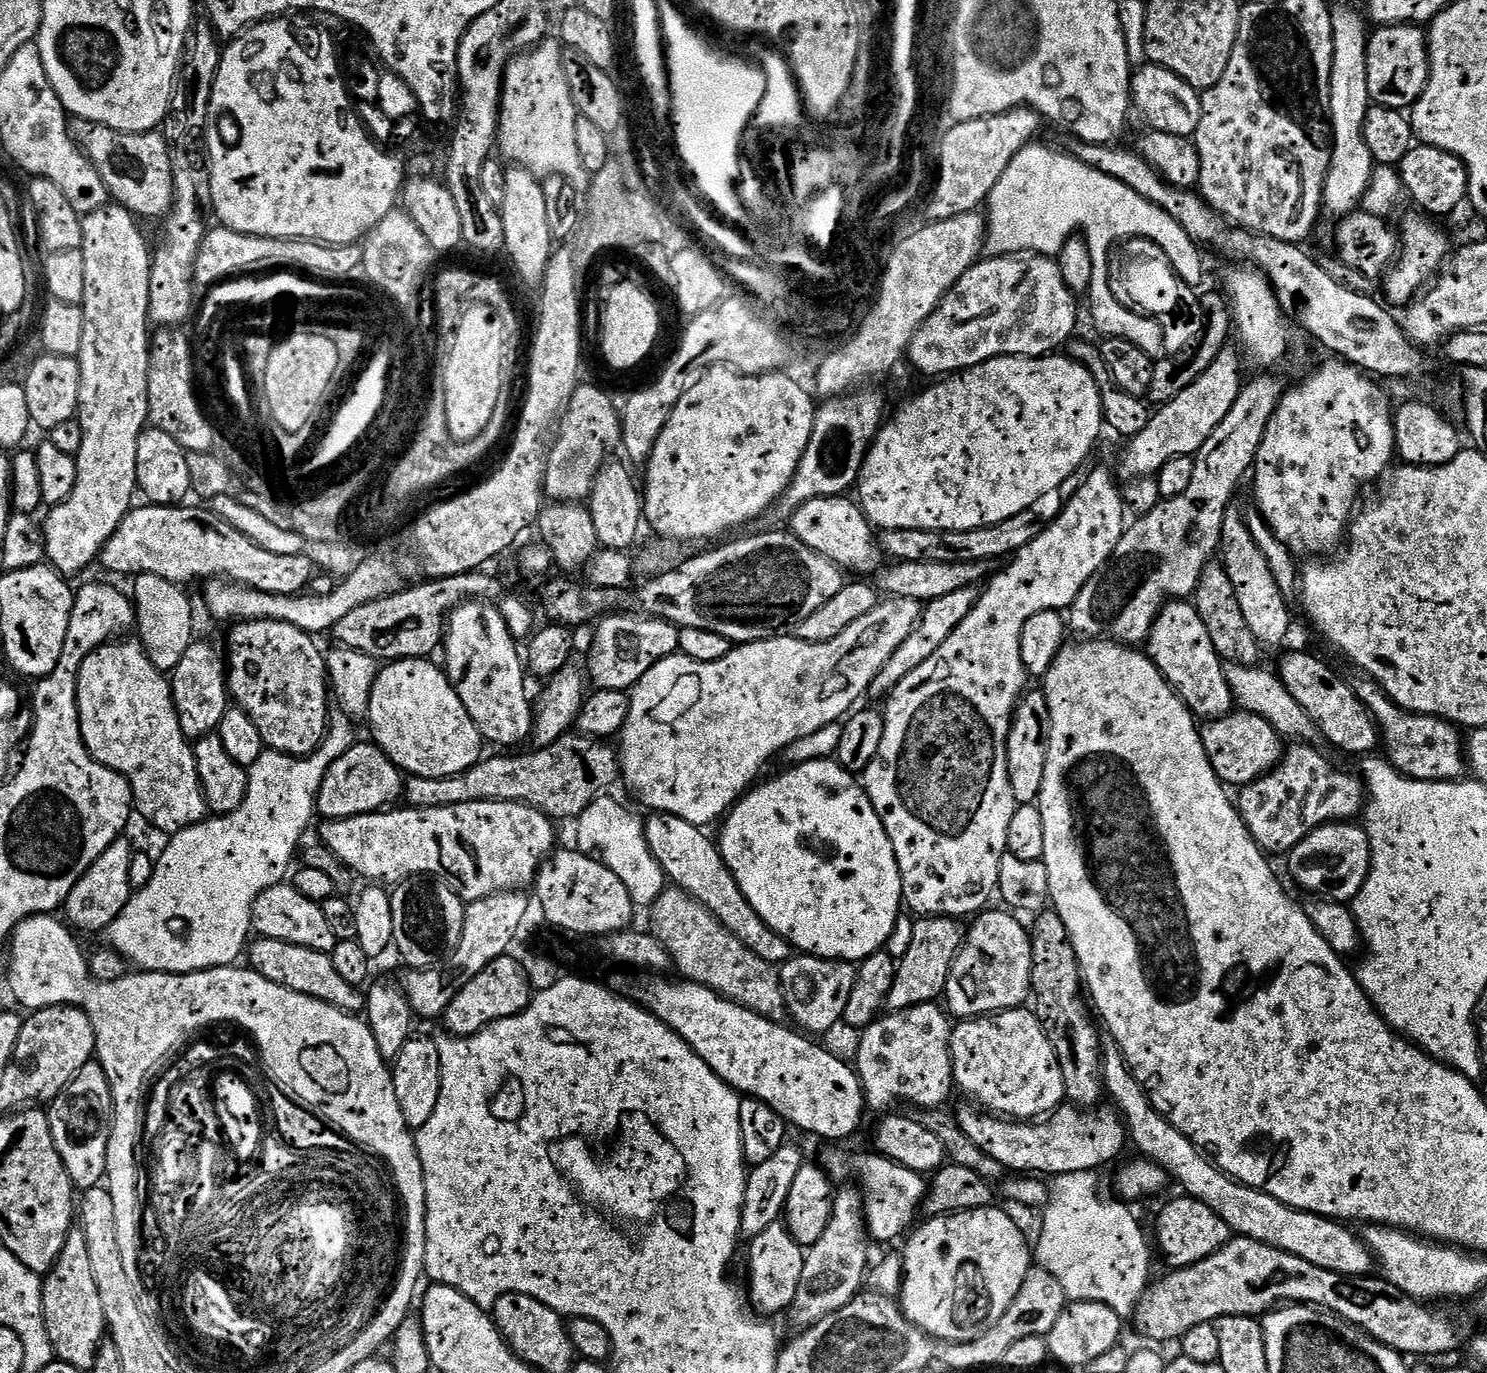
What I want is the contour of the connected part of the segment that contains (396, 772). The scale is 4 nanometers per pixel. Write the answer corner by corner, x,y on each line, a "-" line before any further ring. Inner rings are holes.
353,743
345,747
340,757
333,759
329,767
324,771
320,779
320,788
316,792
316,810
321,817
329,820
347,820
353,816
365,816
367,812
378,812
395,805
402,796
401,769
393,764
392,759
375,743
368,744

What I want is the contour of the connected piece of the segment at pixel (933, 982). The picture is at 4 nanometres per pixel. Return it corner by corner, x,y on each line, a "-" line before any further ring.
926,916
915,922
917,924
913,926
912,933
908,936
908,945
904,948
904,957
899,957
896,965
896,977
886,1001
887,1007
893,1012
935,1001
943,993
956,953
964,943
965,933
962,928
960,932
959,919

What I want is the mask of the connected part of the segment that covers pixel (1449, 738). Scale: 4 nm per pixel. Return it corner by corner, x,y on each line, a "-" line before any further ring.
1369,699
1367,705
1382,733
1382,748
1388,751
1386,759
1389,764
1415,780
1458,780
1465,775
1464,756
1460,753
1462,736
1459,736
1461,733
1457,725
1437,716
1417,716
1414,712
1405,712
1392,700
1379,699

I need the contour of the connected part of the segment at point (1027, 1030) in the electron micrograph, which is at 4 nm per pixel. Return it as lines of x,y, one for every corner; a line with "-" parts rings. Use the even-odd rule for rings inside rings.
1021,1006
990,1016
961,1019
952,1028
949,1042
955,1087
977,1100
981,1109
1012,1122
1047,1117
1066,1100
1065,1069
1060,1068
1056,1057
1057,1045
1044,1033
1035,1011
1026,1009

